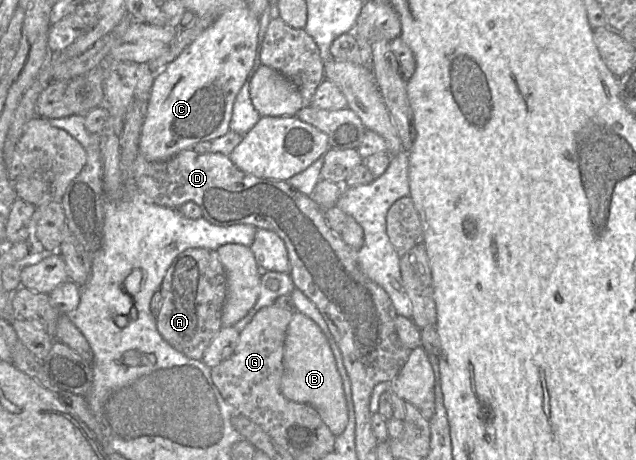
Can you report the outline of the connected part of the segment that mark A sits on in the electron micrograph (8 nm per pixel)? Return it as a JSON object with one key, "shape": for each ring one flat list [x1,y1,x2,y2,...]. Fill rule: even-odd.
{"shape":[[189,248,177,255,161,284,162,302,156,316,157,330,163,339,185,356,201,360,217,335,227,294,227,277,216,250]]}

